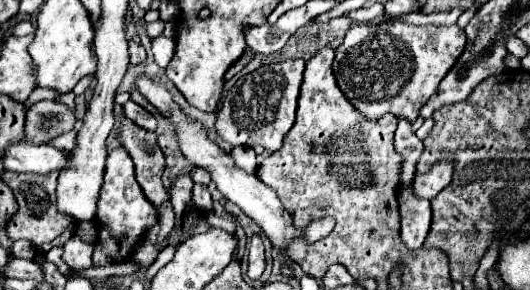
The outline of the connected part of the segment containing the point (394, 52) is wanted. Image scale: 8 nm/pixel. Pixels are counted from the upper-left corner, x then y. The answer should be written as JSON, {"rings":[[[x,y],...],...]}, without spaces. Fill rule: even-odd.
{"rings":[[[401,20],[353,26],[335,50],[333,72],[341,92],[369,120],[391,112],[415,122],[421,106],[465,50],[465,30],[453,26],[413,26]]]}

